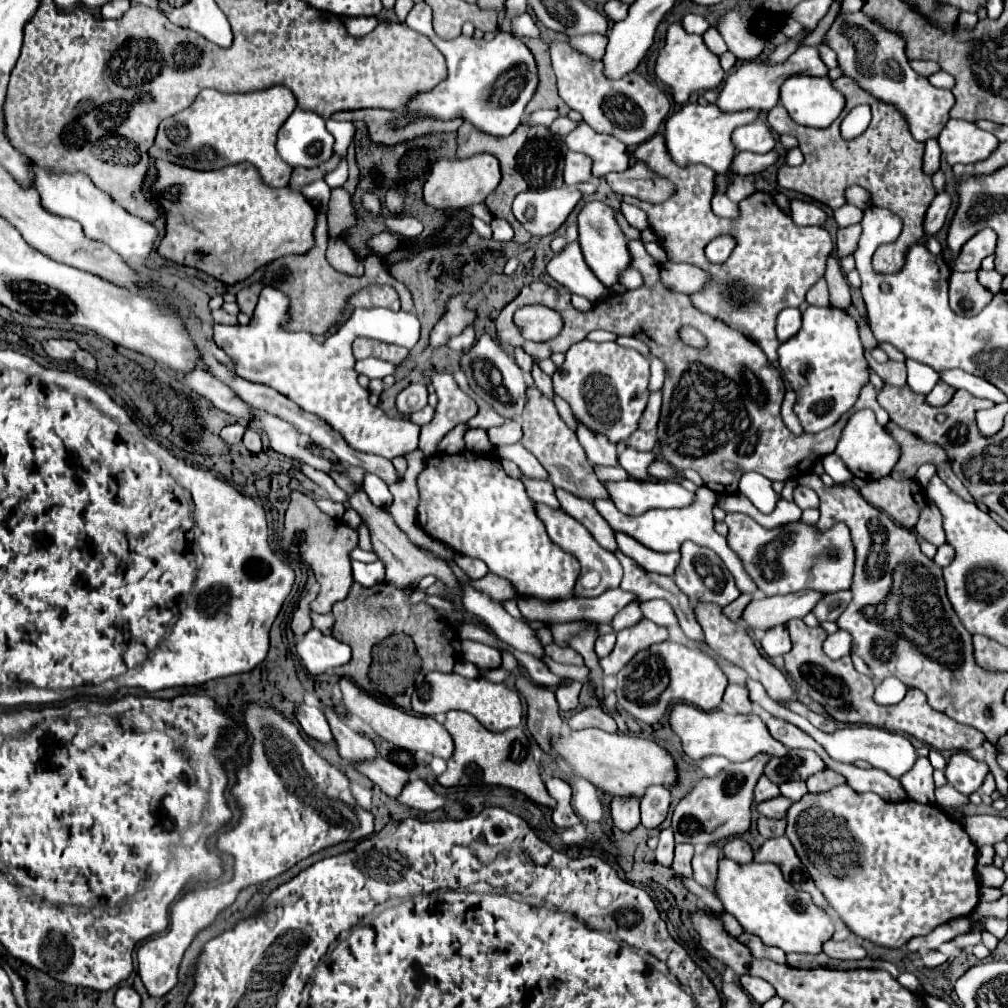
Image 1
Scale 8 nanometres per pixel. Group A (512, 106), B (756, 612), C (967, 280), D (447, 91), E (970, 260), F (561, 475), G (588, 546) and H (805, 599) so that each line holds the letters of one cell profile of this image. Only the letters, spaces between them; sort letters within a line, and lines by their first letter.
A D
B H
C
E
F
G

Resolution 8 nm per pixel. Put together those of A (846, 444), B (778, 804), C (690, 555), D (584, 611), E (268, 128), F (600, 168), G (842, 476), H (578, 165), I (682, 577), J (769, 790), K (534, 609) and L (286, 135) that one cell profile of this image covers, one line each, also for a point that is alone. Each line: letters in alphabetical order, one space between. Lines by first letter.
A
B
C I
D K
E
F
G
H
J
L

